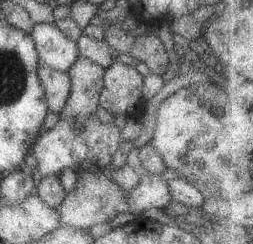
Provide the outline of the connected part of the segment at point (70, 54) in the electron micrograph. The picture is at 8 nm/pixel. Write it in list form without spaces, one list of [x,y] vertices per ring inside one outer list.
[[[36,23],[29,35],[38,53],[39,64],[67,73],[79,56],[75,42],[61,33],[55,23]]]

